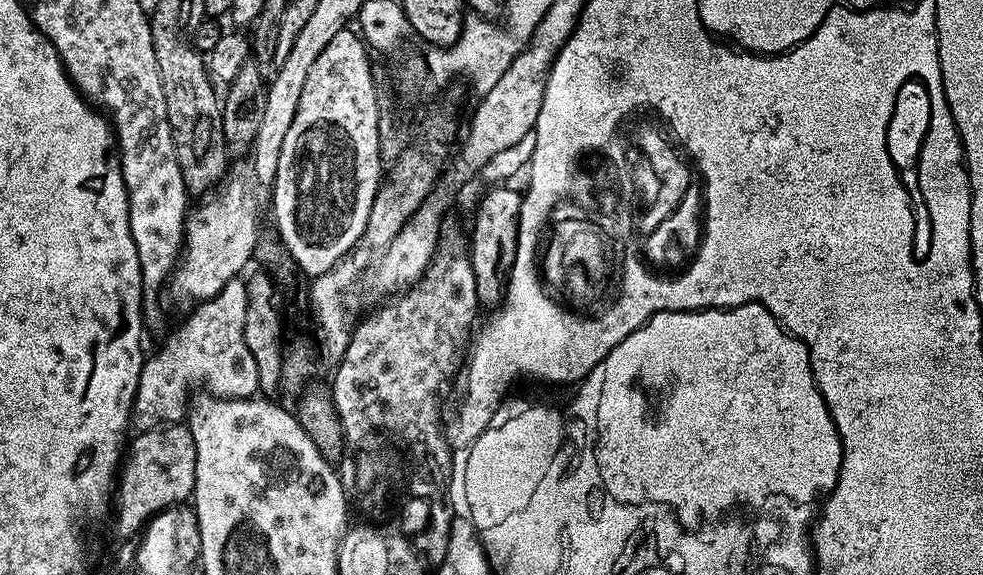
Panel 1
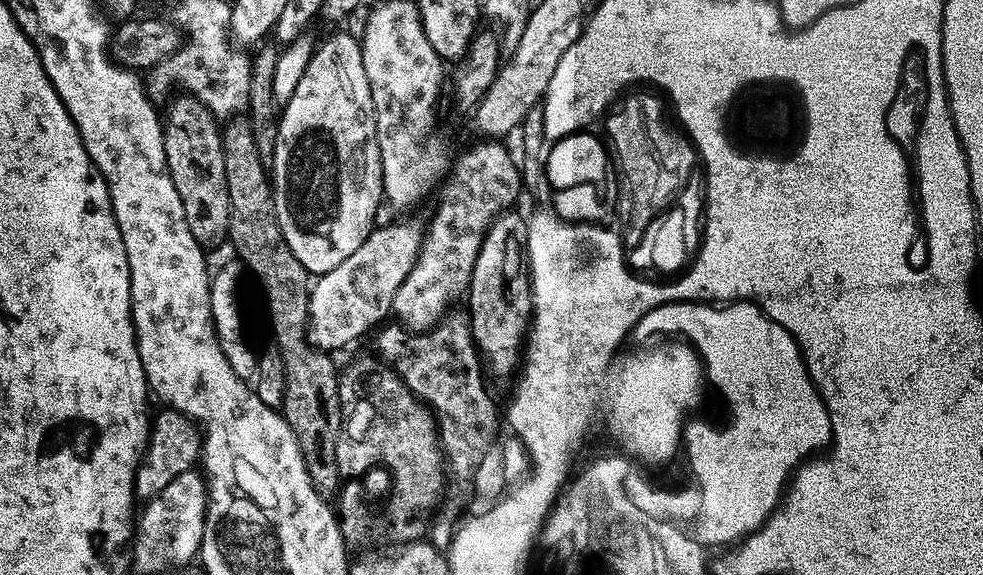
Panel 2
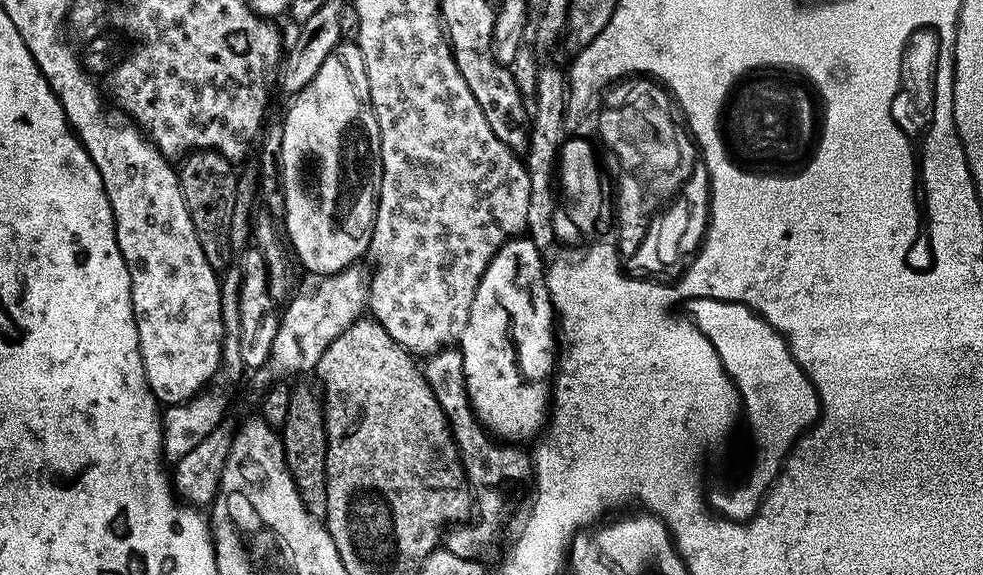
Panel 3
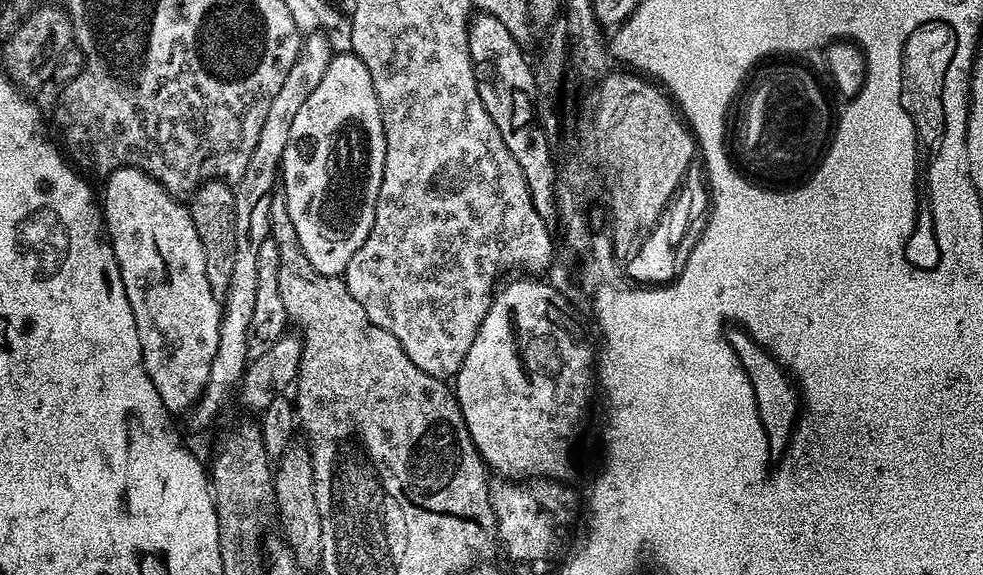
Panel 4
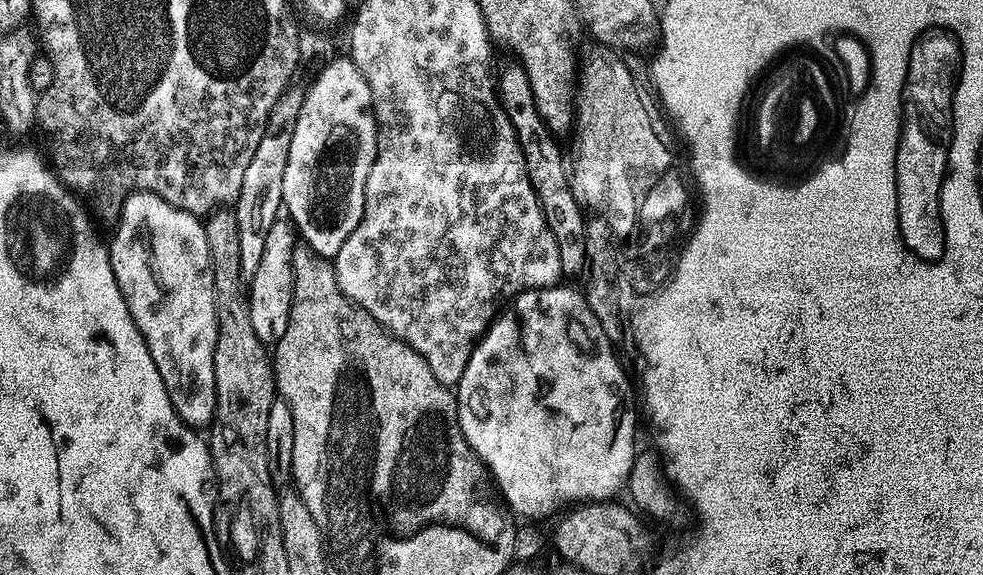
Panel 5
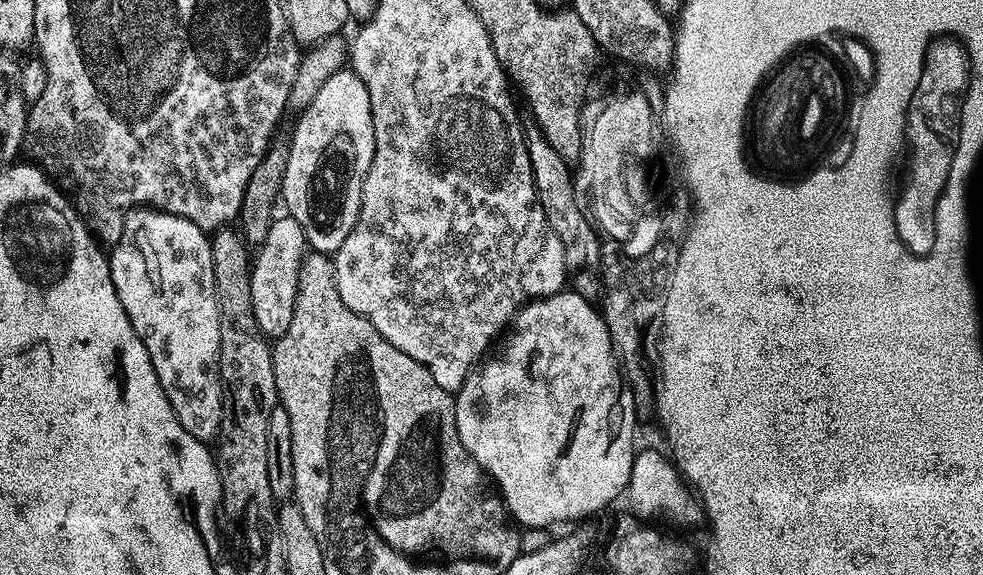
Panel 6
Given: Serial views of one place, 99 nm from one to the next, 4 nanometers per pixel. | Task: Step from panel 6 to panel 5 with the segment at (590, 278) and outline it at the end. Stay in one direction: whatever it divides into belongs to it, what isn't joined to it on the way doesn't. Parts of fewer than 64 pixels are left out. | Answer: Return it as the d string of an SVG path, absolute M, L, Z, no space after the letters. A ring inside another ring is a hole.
M511 62L504 69L499 69L494 80L500 105L514 126L514 134L518 138L518 146L524 155L528 177L532 189L536 192L538 206L544 215L546 226L550 226L550 234L554 234L554 242L558 242L558 258L560 270L565 277L576 276L585 271L586 251L584 249L584 228L586 221L582 204L575 200L575 192L571 191L570 168L564 165L564 156L556 145L557 137L546 126L542 114L538 114L538 106L534 102L534 90L530 90L530 78L526 78L526 70L518 62Z

